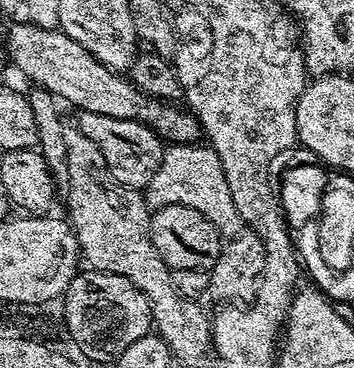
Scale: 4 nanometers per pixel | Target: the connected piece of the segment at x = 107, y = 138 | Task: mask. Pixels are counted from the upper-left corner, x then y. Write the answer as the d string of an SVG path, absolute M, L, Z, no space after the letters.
M80 112L76 116L80 134L91 137L99 151L103 153L103 161L107 161L109 171L124 187L144 189L149 186L151 177L159 169L163 161L166 144L156 131L152 131L146 123L134 119L119 117L103 117L103 113Z

